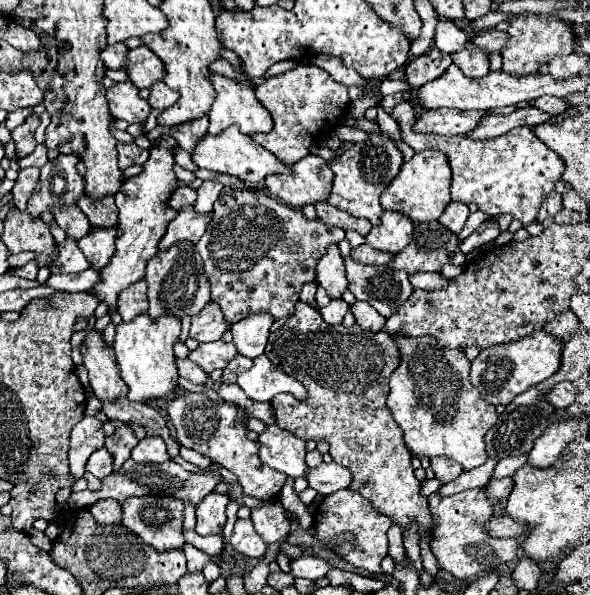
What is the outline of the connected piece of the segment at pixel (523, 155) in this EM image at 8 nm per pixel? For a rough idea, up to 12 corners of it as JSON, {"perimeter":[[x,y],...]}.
{"perimeter":[[392,109],[402,139],[438,149],[452,201],[510,213],[524,227],[564,173],[532,127],[474,141],[414,133]]}

